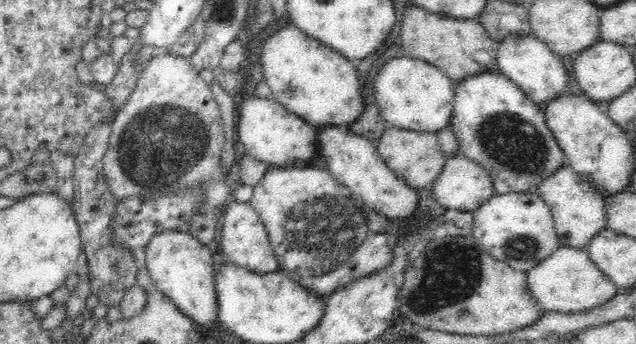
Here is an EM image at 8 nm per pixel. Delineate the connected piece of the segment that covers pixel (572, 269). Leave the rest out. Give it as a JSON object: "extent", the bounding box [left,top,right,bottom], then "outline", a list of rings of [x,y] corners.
{"extent":[525,245,618,312],"outline":[[[561,245],[557,250],[548,254],[544,261],[531,267],[525,274],[529,292],[538,301],[538,306],[546,311],[584,312],[584,310],[604,304],[617,294],[618,287],[590,260],[586,248]]]}

